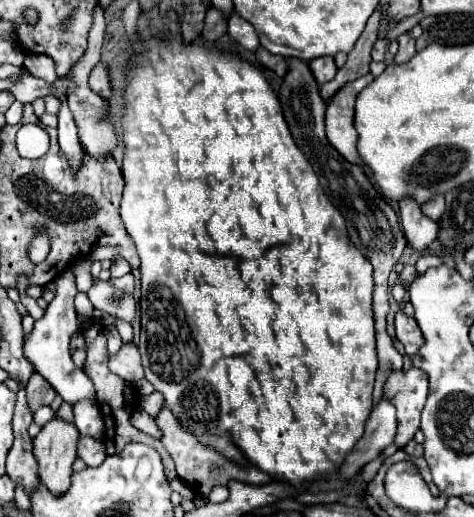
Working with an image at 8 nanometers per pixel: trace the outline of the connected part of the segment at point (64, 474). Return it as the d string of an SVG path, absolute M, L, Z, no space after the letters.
M61 417L47 421L33 439L33 453L39 463L39 479L53 493L63 493L69 487L71 465L77 457L77 427Z

